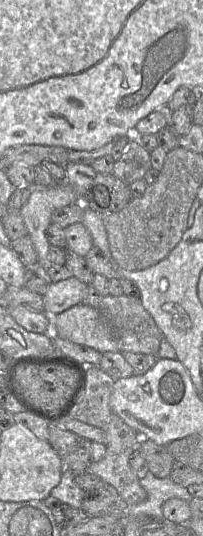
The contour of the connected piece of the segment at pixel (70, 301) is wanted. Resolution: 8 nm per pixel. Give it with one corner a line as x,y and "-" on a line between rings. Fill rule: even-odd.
76,277
51,283
43,296
43,312
46,315
57,315
65,310
82,304
87,295
88,285

